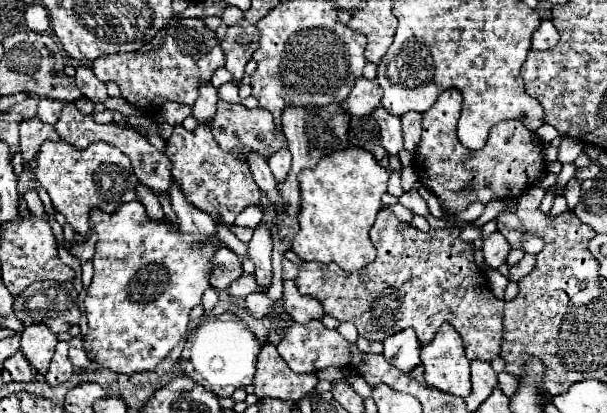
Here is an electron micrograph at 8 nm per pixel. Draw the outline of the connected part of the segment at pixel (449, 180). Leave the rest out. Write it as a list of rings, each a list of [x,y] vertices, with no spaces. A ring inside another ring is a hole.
[[[457,89],[443,91],[443,95],[435,101],[435,105],[429,111],[423,113],[421,143],[419,143],[419,147],[415,151],[415,159],[413,159],[413,169],[423,179],[421,183],[427,189],[431,189],[441,199],[441,203],[445,205],[447,211],[459,213],[469,203],[473,203],[475,199],[481,201],[481,203],[487,203],[487,201],[493,201],[493,199],[517,199],[529,187],[535,185],[539,175],[545,171],[543,141],[539,139],[537,133],[533,133],[527,127],[523,127],[521,121],[499,121],[491,129],[485,147],[479,149],[479,151],[469,151],[457,141],[457,119],[459,119],[459,113],[461,113],[461,93]],[[467,183],[473,185],[471,193],[467,193]]]

